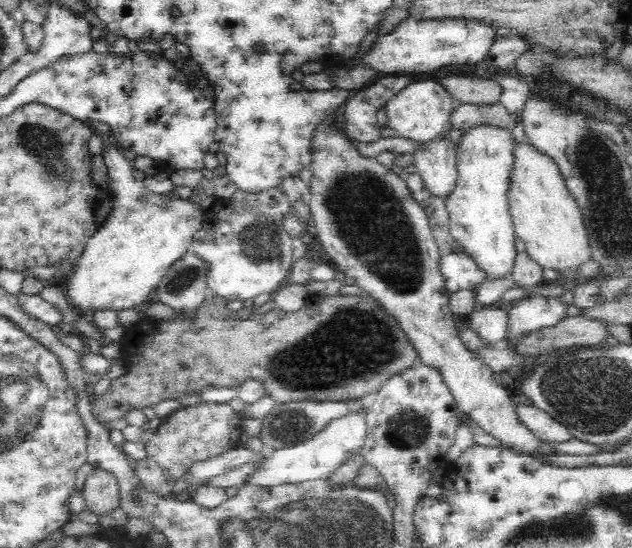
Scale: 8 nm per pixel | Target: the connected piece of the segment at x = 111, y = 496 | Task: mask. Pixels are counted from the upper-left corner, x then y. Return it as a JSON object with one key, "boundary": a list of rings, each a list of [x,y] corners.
{"boundary":[[[95,468],[85,479],[82,493],[86,508],[96,517],[110,515],[120,507],[120,486],[109,471]]]}

